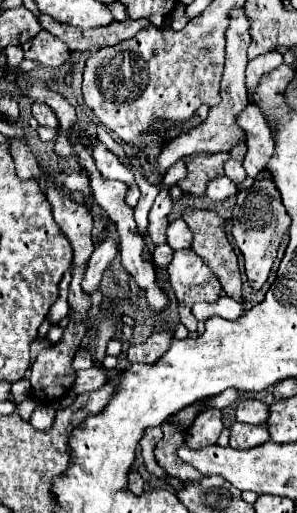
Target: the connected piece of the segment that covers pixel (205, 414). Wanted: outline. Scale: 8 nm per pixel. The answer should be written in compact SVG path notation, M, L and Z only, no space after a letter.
M217 409L201 411L195 417L195 421L189 427L189 431L185 431L185 443L189 447L193 447L193 449L207 447L207 445L215 445L221 429L223 429L221 411L217 411Z

